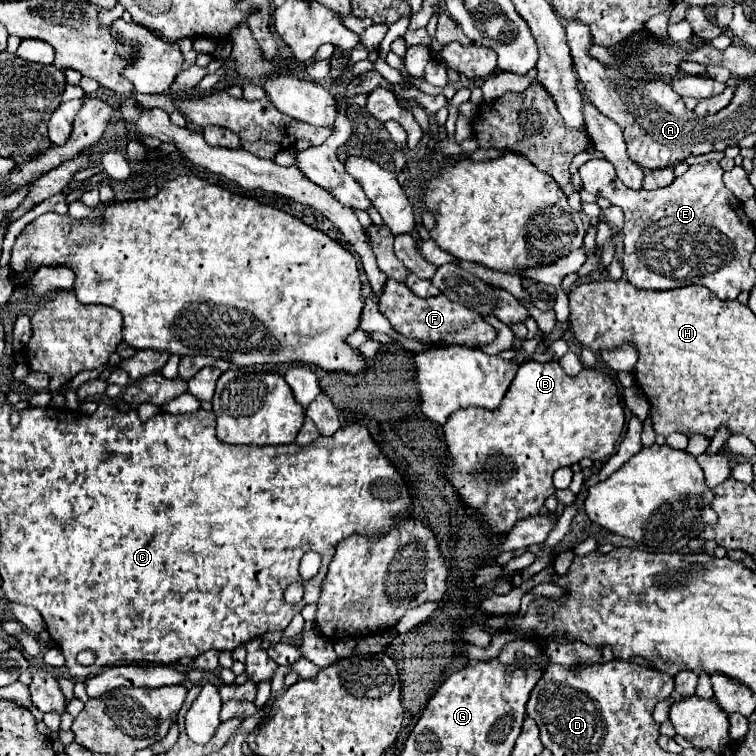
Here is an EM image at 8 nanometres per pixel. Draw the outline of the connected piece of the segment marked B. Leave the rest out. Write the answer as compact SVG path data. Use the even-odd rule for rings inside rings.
M527 360L519 364L517 376L513 378L509 392L497 410L487 410L485 414L483 408L465 408L449 416L445 424L445 442L447 454L451 456L451 466L443 466L441 472L457 488L463 502L485 516L493 532L509 532L519 520L537 516L545 498L555 494L551 476L557 468L573 466L581 458L591 458L597 462L607 460L617 448L623 426L623 402L617 382L609 372L599 368L583 368L577 376L569 376L557 360Z

